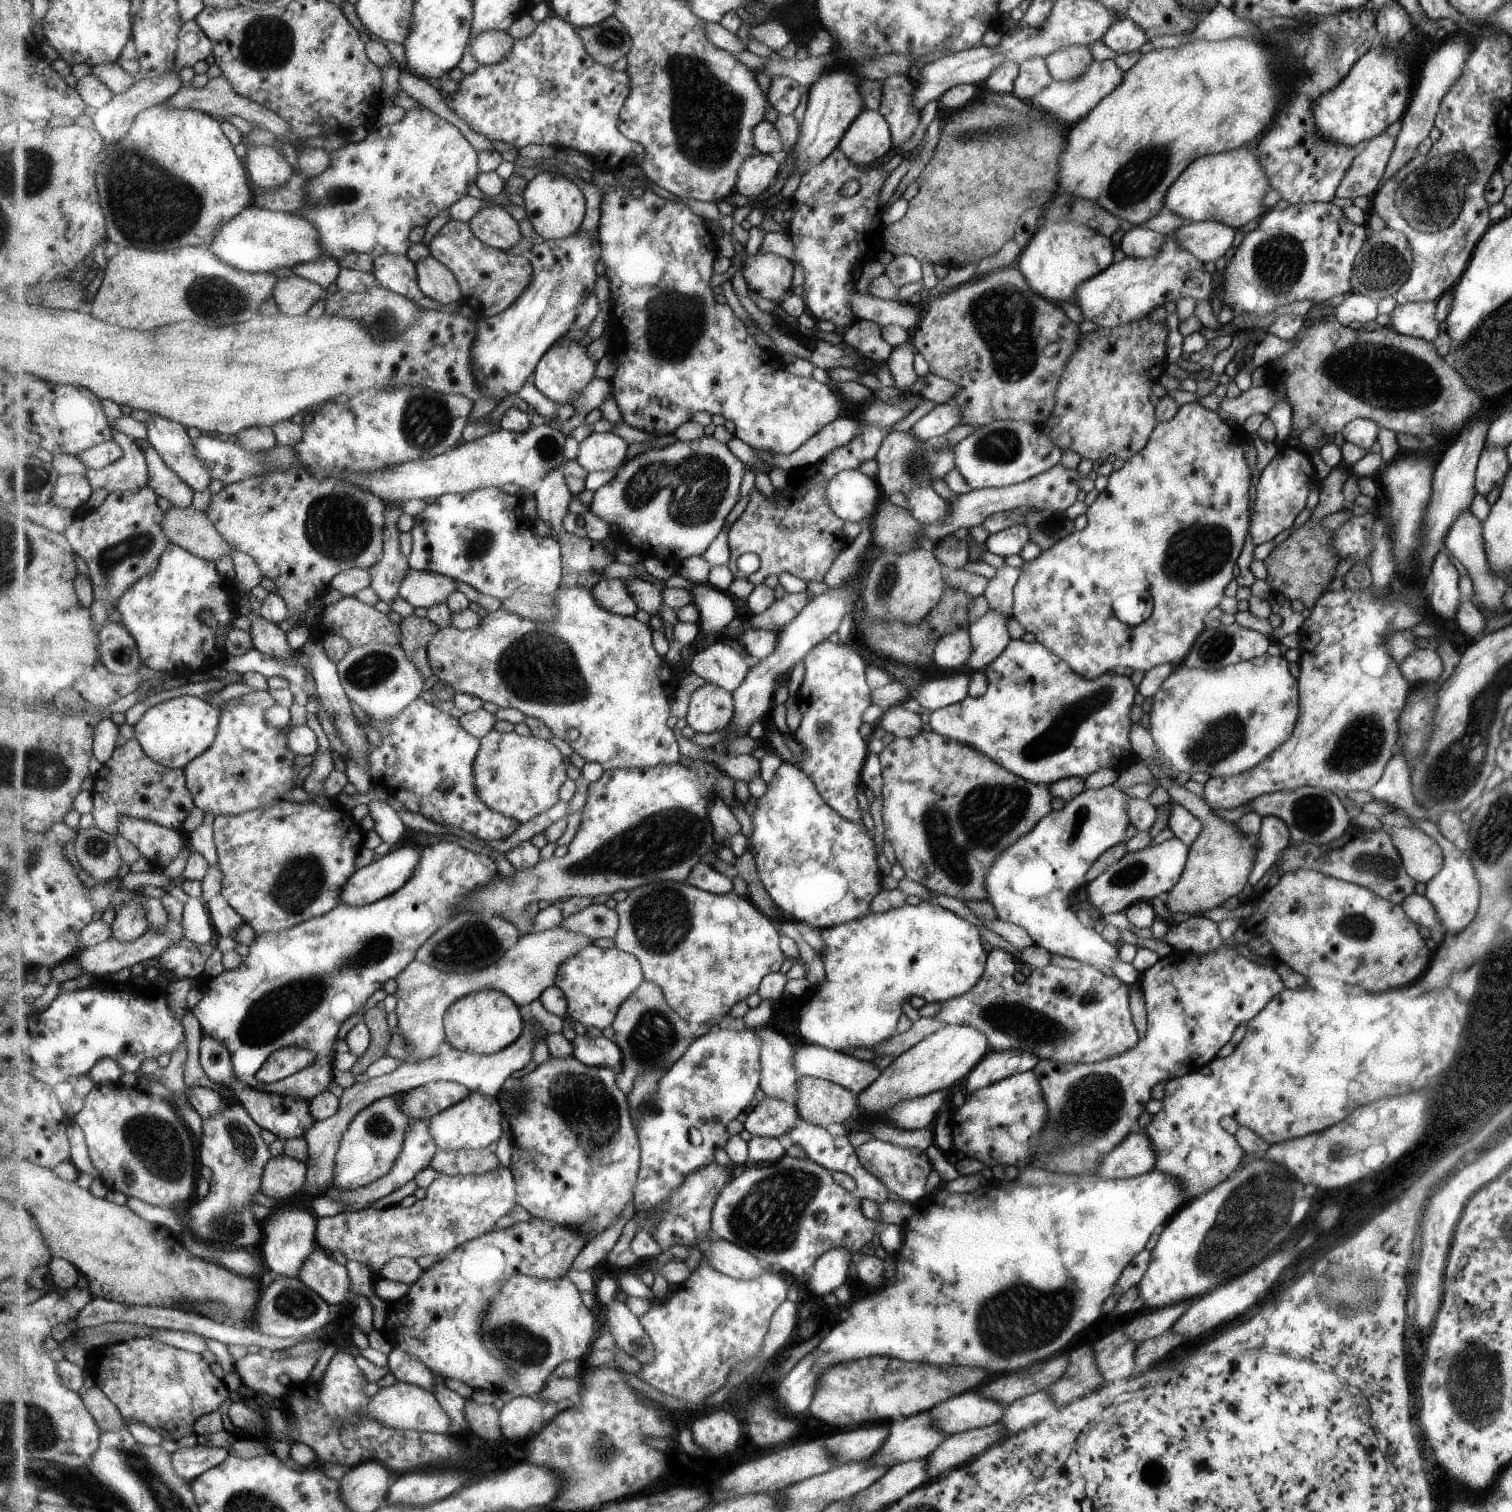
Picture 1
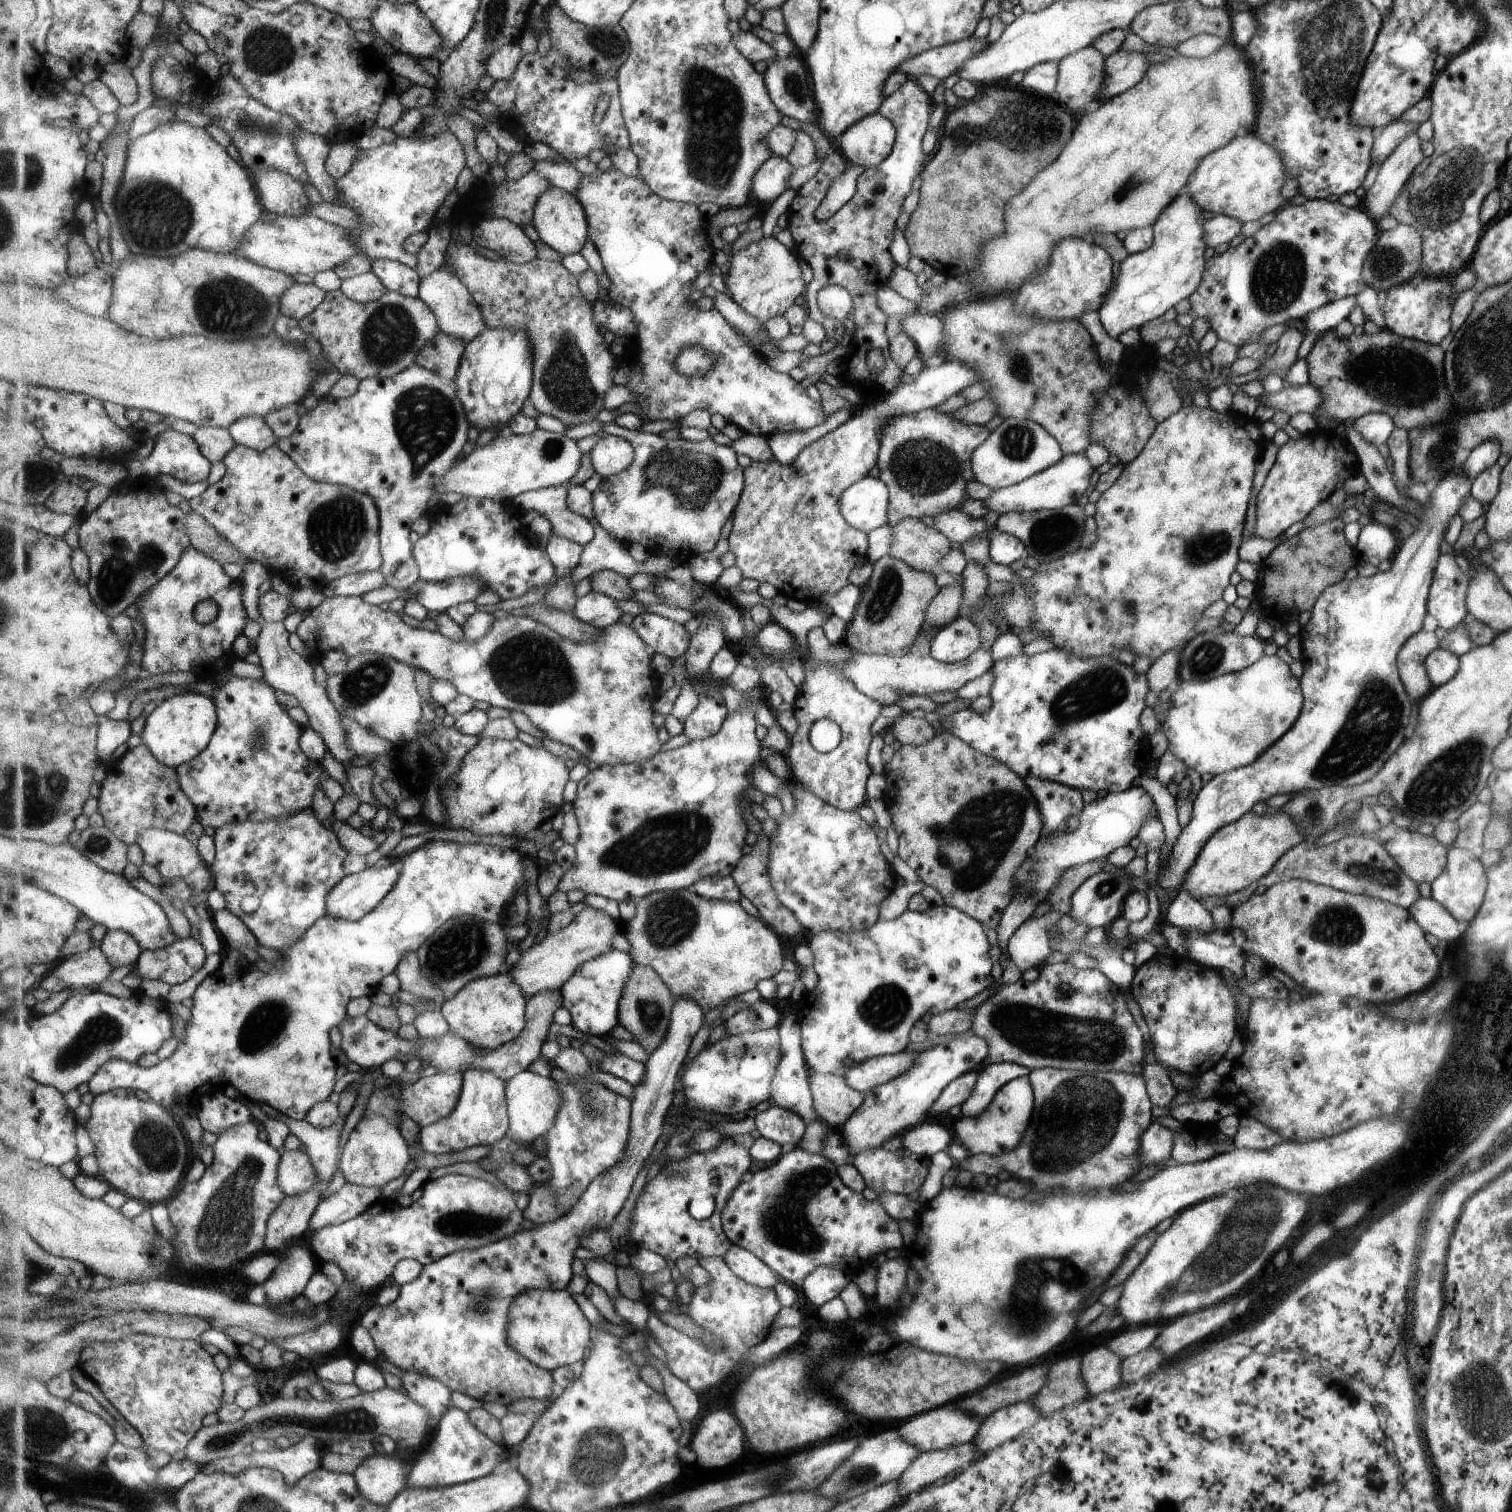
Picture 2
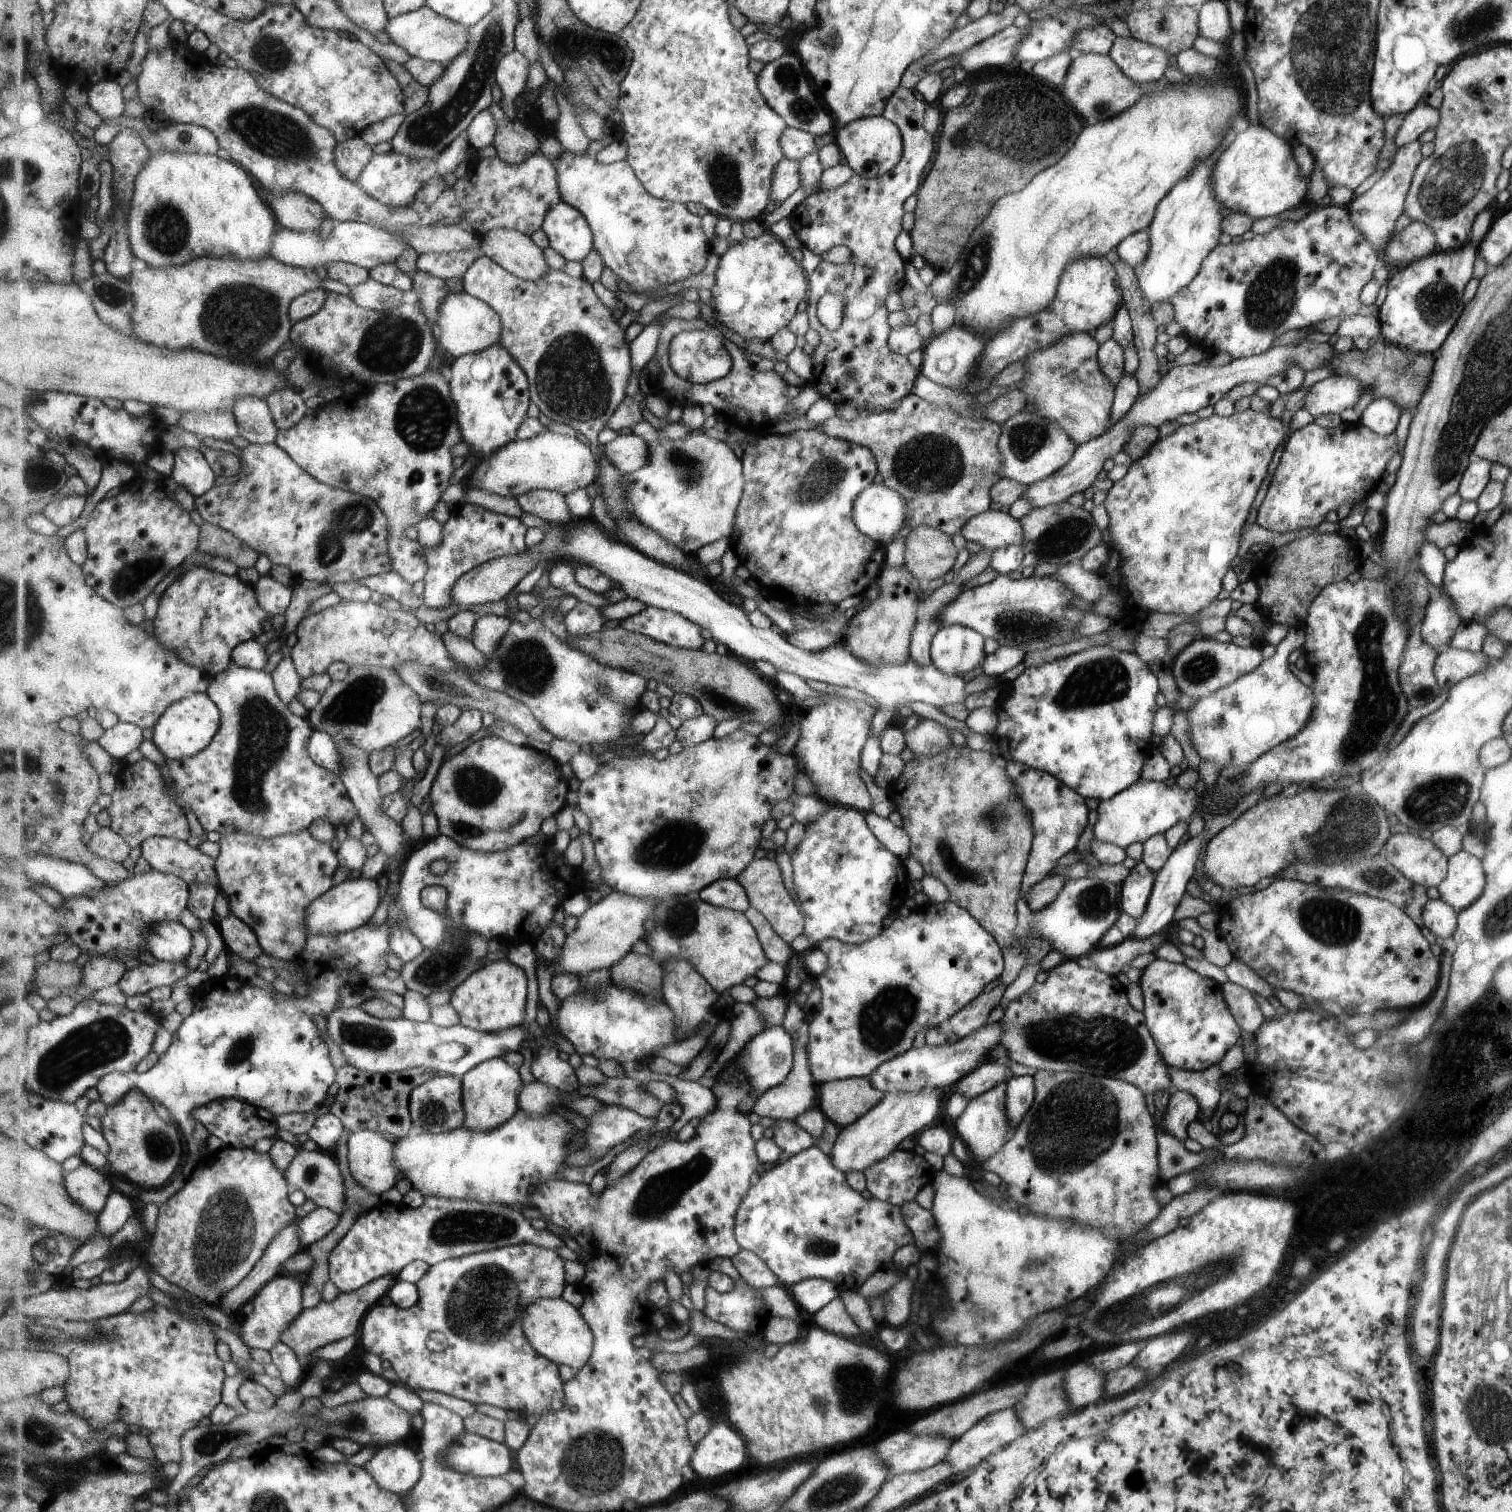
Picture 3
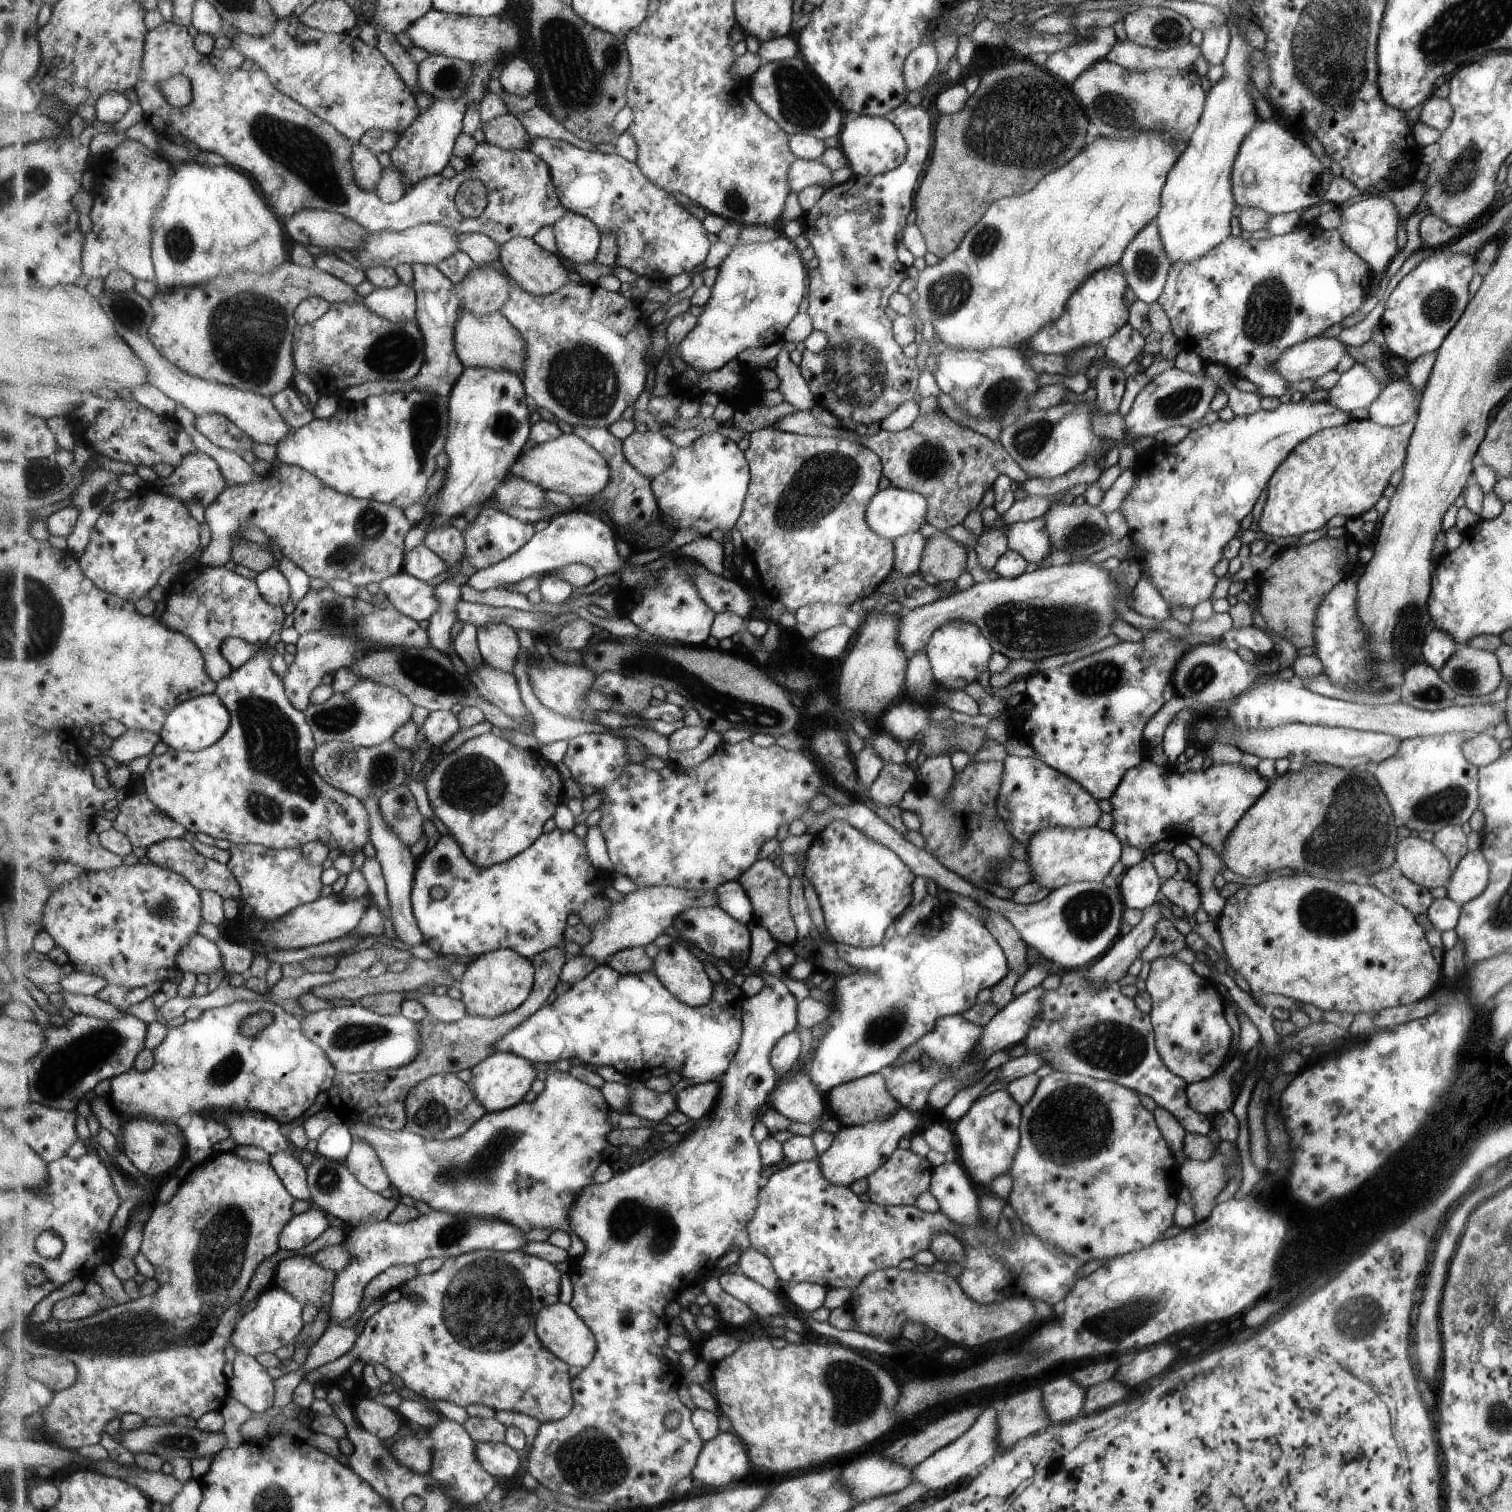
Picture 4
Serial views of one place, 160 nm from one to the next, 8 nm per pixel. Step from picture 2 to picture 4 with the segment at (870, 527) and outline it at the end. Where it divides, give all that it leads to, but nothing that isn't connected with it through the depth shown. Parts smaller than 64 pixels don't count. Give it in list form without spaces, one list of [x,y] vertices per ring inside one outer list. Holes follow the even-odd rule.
[[[890,486],[871,498],[865,517],[877,535],[897,539],[925,523],[927,506],[921,493]]]

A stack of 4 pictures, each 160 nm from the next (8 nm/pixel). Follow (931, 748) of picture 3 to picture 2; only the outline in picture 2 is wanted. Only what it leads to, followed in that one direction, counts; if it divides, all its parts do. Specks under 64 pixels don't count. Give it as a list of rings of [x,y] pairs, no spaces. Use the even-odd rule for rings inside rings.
[[[903,713],[887,727],[901,744],[919,746],[933,738],[933,728],[924,718],[916,719]]]

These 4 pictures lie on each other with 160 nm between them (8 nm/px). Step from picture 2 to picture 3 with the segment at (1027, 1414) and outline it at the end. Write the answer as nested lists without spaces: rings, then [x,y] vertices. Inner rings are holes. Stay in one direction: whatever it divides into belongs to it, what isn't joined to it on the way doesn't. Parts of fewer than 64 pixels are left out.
[[[1011,1407],[986,1414],[973,1424],[969,1430],[966,1430],[959,1436],[959,1438],[953,1440],[939,1462],[948,1465],[953,1473],[959,1474],[959,1472],[977,1466],[986,1458],[989,1452],[995,1452],[1001,1444],[1007,1444],[1013,1438],[1017,1438],[1024,1433],[1024,1426]]]

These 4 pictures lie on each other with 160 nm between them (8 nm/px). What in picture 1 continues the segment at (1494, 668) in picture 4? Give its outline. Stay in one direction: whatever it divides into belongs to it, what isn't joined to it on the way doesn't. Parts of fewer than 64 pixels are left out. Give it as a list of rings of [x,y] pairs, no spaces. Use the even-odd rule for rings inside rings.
[[[1417,648],[1398,663],[1398,668],[1407,681],[1421,684],[1435,681],[1443,664],[1435,650]]]

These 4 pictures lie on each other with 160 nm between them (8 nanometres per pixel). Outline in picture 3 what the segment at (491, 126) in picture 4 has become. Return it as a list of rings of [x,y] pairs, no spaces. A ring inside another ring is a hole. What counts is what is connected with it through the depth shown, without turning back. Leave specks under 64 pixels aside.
[[[499,102],[491,104],[489,109],[496,121],[492,144],[507,164],[520,165],[541,148],[537,132],[519,118],[511,120]]]

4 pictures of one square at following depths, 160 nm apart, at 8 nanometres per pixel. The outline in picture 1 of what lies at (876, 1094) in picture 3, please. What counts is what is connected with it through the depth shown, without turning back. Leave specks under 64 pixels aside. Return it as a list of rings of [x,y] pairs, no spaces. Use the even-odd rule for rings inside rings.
[[[805,1075],[798,1080],[798,1087],[800,1093],[795,1105],[808,1123],[820,1127],[831,1122],[842,1123],[855,1108],[851,1091],[831,1081]]]

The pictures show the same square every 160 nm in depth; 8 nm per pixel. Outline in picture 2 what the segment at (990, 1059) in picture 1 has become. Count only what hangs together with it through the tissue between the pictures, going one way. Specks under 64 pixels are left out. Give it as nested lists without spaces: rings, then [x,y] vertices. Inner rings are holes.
[[[989,1063],[980,1066],[978,1080],[971,1089],[971,1094],[960,1104],[963,1117],[975,1119],[991,1104],[995,1094],[1011,1079],[1027,1075],[1030,1068],[1013,1063]]]

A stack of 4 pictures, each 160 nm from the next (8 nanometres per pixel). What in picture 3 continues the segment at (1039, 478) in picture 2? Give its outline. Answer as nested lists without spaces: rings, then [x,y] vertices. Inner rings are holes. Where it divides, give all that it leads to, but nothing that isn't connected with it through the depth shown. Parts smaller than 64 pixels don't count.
[[[1303,339],[1297,344],[1288,343],[1269,347],[1258,355],[1232,359],[1223,366],[1200,367],[1197,363],[1174,366],[1160,378],[1153,388],[1136,397],[1127,412],[1117,422],[1101,435],[1077,446],[1068,463],[1055,471],[1053,475],[1027,485],[1027,490],[1021,497],[1029,500],[1032,508],[1065,501],[1073,493],[1082,493],[1090,486],[1095,476],[1102,470],[1103,462],[1107,458],[1112,458],[1117,452],[1123,451],[1123,447],[1138,427],[1158,427],[1163,422],[1175,420],[1179,414],[1193,414],[1199,408],[1213,406],[1236,384],[1253,381],[1262,385],[1270,376],[1281,375],[1293,365],[1299,367],[1304,373],[1327,366],[1333,353],[1332,346],[1328,342],[1315,343]]]

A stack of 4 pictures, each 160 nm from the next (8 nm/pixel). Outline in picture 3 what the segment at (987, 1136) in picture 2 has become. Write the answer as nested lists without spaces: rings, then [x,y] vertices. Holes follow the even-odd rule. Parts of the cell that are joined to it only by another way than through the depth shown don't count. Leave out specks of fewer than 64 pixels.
[[[1018,1076],[1006,1080],[1006,1104],[1004,1108],[1008,1114],[1010,1128],[1022,1119],[1034,1103],[1034,1077]]]

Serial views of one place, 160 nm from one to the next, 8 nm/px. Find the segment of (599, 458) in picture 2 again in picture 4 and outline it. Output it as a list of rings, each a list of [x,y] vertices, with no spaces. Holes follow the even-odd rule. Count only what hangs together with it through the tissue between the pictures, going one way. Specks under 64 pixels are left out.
[[[647,430],[644,433],[635,431],[631,436],[628,436],[623,441],[624,453],[627,460],[639,471],[643,476],[648,476],[650,479],[661,475],[674,463],[674,453],[677,447],[669,438],[660,431]]]

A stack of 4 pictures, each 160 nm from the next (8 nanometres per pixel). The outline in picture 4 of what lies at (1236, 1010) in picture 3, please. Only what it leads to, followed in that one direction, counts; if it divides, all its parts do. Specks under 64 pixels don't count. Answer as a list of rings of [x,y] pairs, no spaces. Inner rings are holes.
[[[1305,873],[1288,877],[1273,877],[1254,886],[1239,887],[1232,896],[1224,901],[1221,910],[1215,926],[1219,932],[1224,954],[1235,973],[1239,973],[1247,981],[1247,993],[1257,1005],[1265,1005],[1264,997],[1267,994],[1277,994],[1292,998],[1295,1002],[1316,1006],[1321,1011],[1337,1010],[1337,1012],[1348,1012],[1349,1014],[1359,1014],[1359,1012],[1373,1014],[1373,1012],[1379,1012],[1385,1007],[1407,1005],[1411,1004],[1413,1000],[1419,1001],[1419,998],[1431,996],[1437,990],[1437,984],[1441,982],[1439,964],[1435,964],[1434,956],[1431,956],[1423,928],[1415,922],[1411,912],[1403,908],[1403,905],[1391,900],[1391,897],[1379,892],[1379,889],[1373,885],[1328,881],[1327,879],[1310,877]]]

